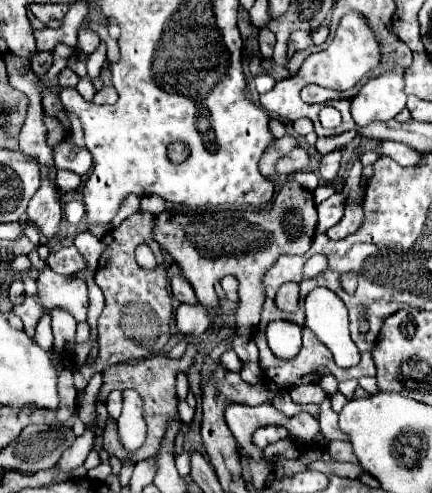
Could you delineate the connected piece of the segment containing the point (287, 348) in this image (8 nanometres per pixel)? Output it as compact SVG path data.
M275 320L267 326L269 348L273 350L275 356L289 360L301 349L301 332L303 332L303 324L291 320Z

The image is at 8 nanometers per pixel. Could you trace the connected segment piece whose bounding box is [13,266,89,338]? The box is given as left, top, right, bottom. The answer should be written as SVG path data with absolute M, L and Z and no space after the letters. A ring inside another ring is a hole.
M45 266L39 276L37 276L37 294L35 296L25 296L23 304L13 306L13 314L17 314L23 320L25 332L33 338L35 336L35 326L39 324L39 320L43 318L45 312L53 312L53 310L65 310L69 312L77 322L87 320L87 306L89 306L89 296L87 296L87 284L77 278L77 276L63 276L53 272L49 266Z

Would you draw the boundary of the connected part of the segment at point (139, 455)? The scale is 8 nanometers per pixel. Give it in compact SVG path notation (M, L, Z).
M189 344L187 352L183 358L179 360L171 360L167 356L153 356L153 358L147 358L143 362L137 362L137 364L117 364L117 366L109 366L105 372L103 372L103 386L97 394L97 400L101 404L107 404L107 396L111 390L115 388L131 388L131 390L137 390L139 396L143 398L143 418L147 422L147 440L143 442L143 446L139 450L130 453L120 442L119 430L117 430L117 422L113 418L107 418L107 424L103 428L103 448L109 453L117 456L120 460L131 458L135 462L155 456L160 449L161 436L165 434L165 428L167 428L167 422L177 416L177 394L175 394L175 376L177 372L187 372L189 364L193 362L195 358L195 352L197 348L193 344Z

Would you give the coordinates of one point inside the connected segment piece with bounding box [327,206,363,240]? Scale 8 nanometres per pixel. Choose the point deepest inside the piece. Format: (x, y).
(351, 221)

